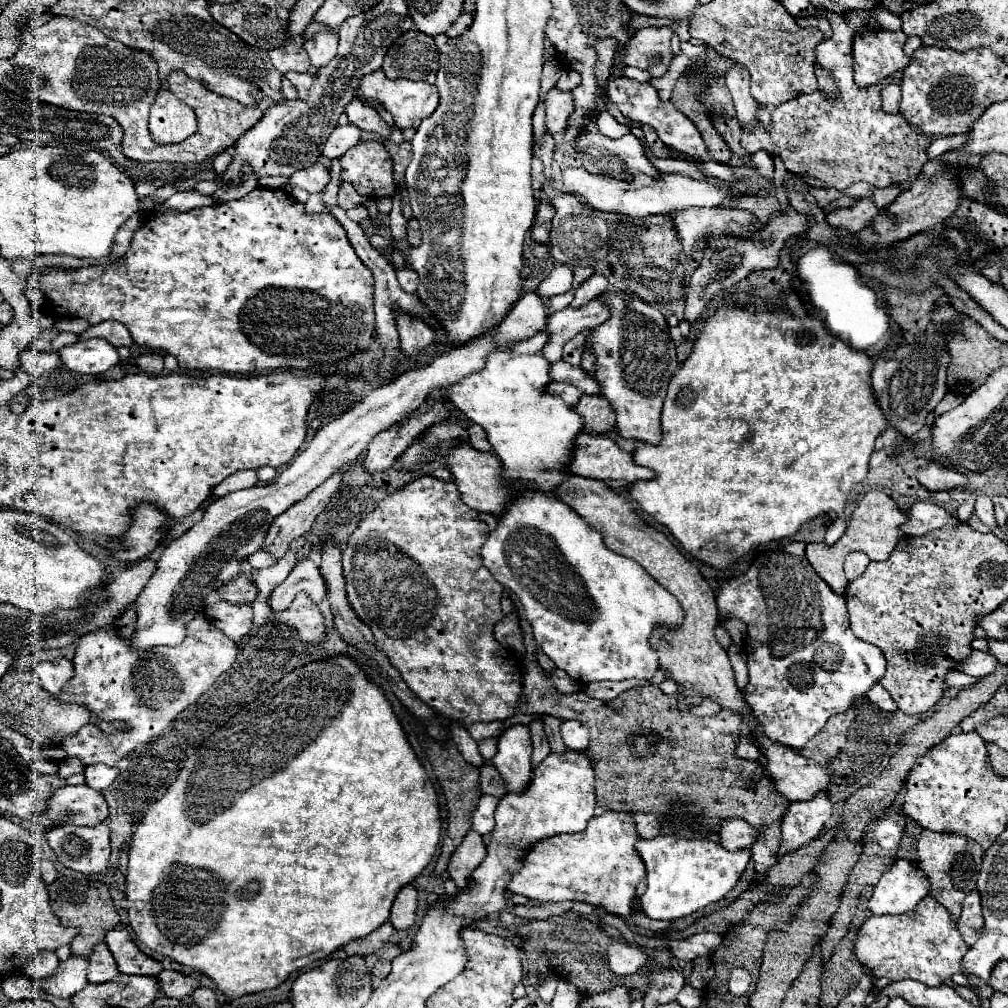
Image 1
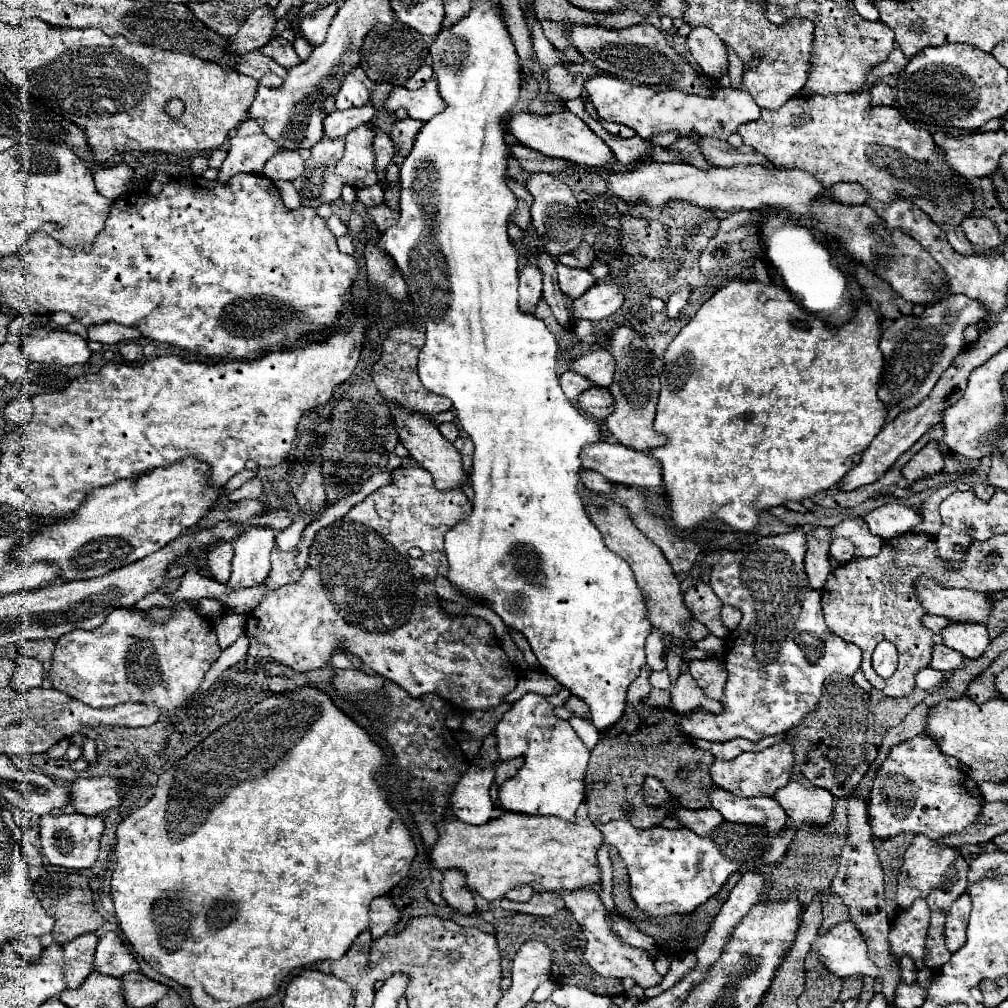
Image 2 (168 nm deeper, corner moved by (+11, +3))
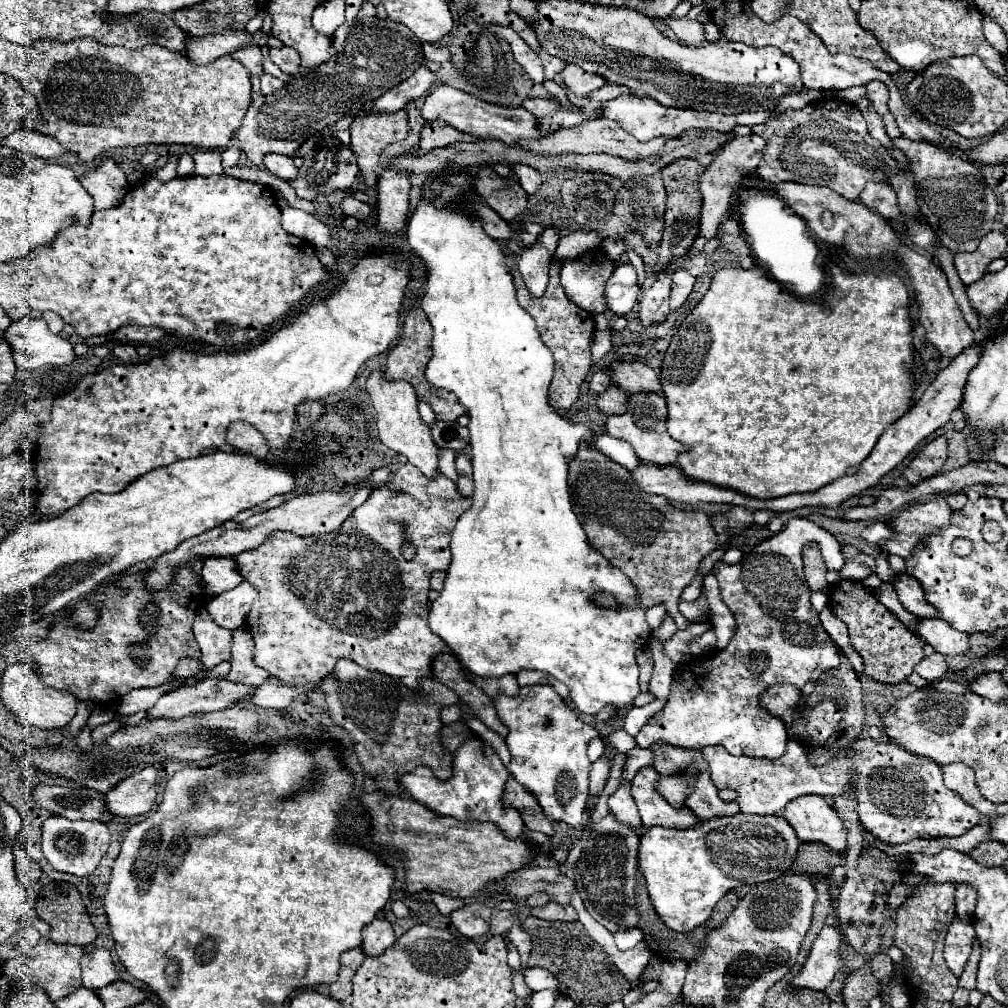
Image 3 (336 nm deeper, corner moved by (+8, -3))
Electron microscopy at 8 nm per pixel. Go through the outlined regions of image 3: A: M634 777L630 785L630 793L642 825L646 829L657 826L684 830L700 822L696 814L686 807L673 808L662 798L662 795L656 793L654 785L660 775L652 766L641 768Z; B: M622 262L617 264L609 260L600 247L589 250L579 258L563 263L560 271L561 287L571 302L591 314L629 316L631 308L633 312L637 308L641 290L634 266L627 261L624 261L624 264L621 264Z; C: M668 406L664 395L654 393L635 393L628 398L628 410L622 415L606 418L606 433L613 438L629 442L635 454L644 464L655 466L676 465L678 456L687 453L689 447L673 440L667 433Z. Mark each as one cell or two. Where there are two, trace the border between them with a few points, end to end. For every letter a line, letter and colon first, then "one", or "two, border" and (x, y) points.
A: one
B: two, border (617, 264), (604, 285), (604, 297), (610, 313)
C: one

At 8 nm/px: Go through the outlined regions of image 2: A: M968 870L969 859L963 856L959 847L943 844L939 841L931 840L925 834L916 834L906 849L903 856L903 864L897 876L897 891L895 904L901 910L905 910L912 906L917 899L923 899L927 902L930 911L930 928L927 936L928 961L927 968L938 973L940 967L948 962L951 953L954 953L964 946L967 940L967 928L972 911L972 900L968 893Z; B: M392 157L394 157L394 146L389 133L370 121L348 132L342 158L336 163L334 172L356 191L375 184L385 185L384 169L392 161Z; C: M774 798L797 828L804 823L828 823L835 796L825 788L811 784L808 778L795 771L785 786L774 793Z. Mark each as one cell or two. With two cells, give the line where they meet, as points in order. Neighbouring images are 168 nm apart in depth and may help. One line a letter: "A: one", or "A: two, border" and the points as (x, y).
A: two, border (967, 892), (961, 893), (951, 903), (945, 919), (945, 945), (951, 952)
B: two, border (365, 125), (371, 129), (373, 134), (372, 148), (375, 153), (375, 168), (379, 183)
C: one

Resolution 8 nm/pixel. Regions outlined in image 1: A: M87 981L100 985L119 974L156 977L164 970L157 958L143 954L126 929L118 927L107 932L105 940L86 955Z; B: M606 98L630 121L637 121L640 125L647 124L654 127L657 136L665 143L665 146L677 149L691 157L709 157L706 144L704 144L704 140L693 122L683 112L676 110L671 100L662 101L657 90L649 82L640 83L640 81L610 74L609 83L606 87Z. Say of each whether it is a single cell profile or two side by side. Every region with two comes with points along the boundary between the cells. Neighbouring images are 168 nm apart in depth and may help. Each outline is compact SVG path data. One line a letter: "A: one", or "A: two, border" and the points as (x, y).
A: two, border (104, 941), (115, 961), (116, 969), (120, 973)
B: one

